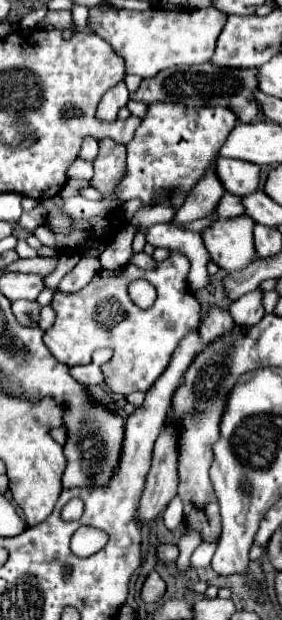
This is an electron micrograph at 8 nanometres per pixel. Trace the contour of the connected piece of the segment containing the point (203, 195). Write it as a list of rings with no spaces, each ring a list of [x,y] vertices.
[[[213,163],[207,175],[187,195],[187,201],[183,203],[183,207],[175,213],[175,223],[184,224],[209,217],[211,213],[217,211],[217,205],[223,199],[223,195],[225,195],[225,189],[215,175],[215,163]]]

